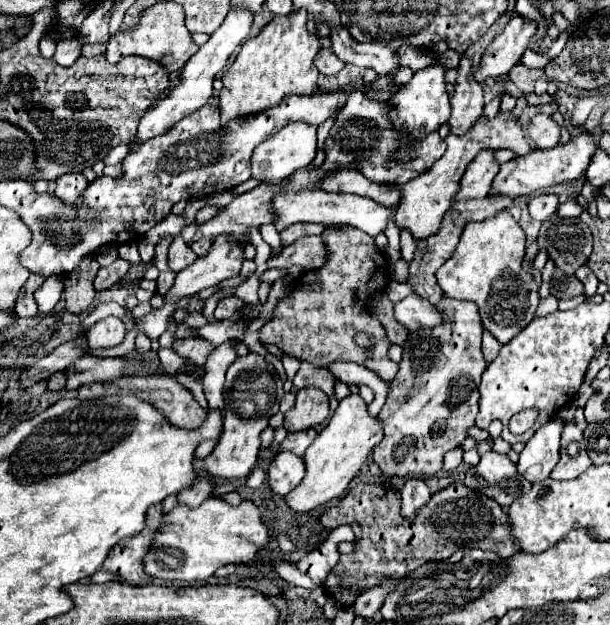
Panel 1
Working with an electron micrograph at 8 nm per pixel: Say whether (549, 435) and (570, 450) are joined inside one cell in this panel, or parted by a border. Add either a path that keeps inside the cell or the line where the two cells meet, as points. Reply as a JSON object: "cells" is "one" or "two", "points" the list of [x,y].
{"cells":"two","points":[[550,477],[550,474],[552,473],[554,466],[558,464],[560,459],[561,437],[563,436],[563,431],[567,423]]}

